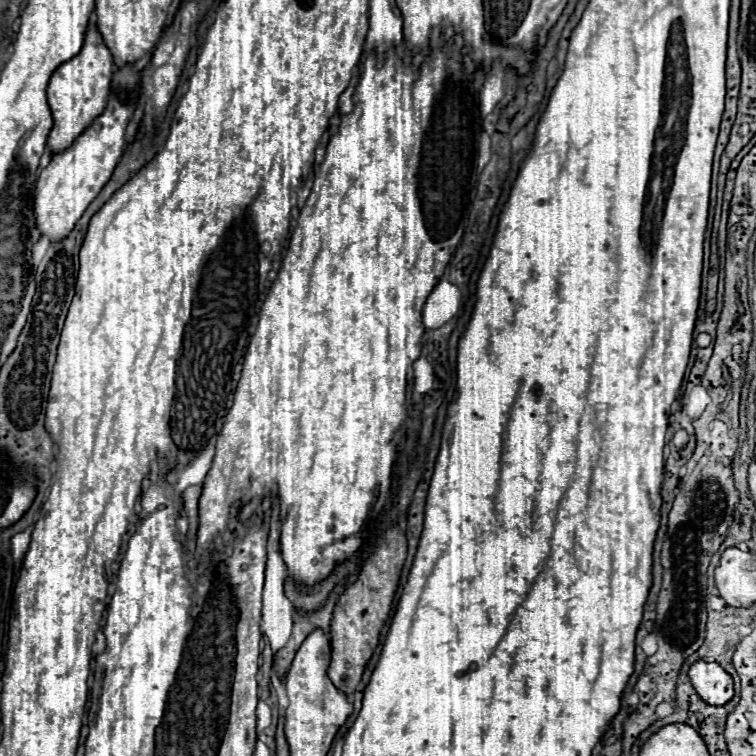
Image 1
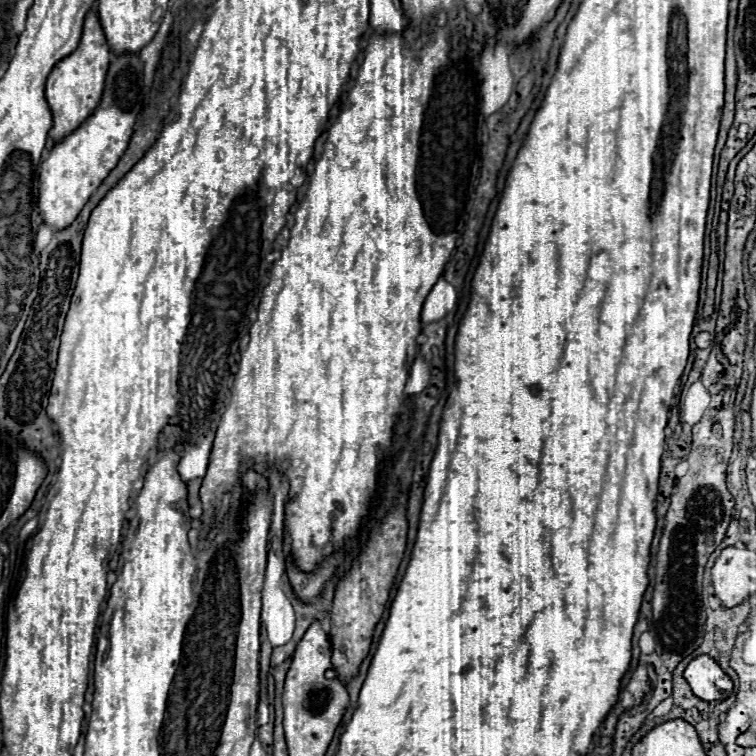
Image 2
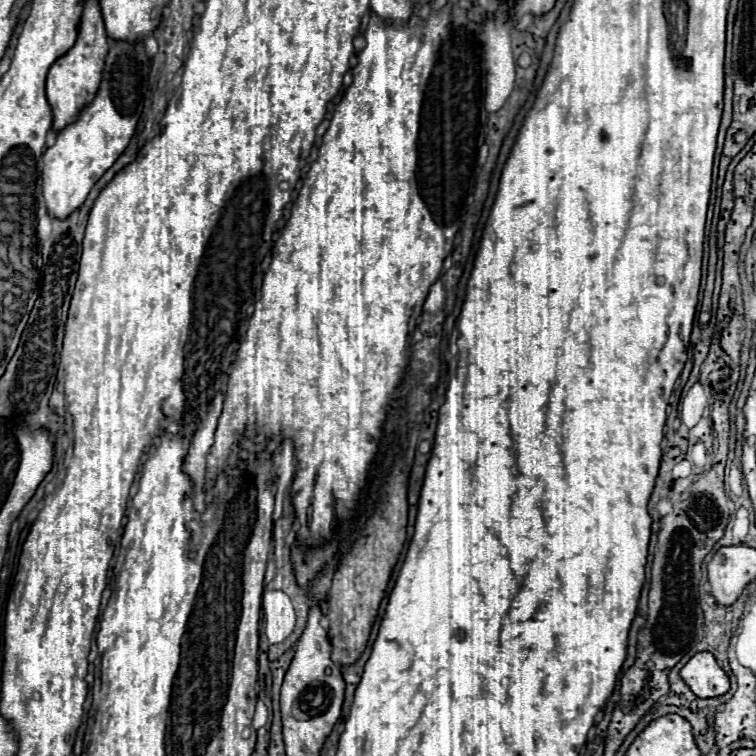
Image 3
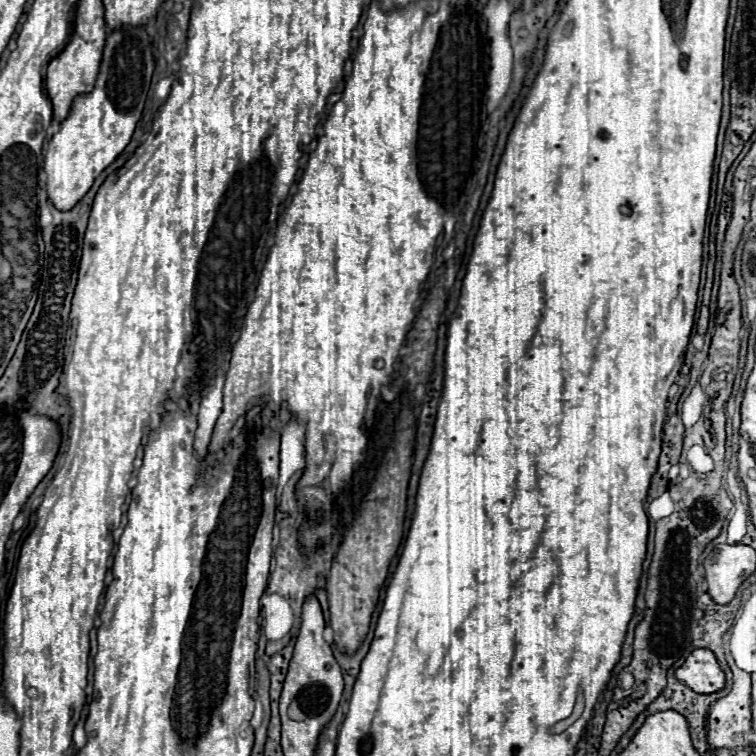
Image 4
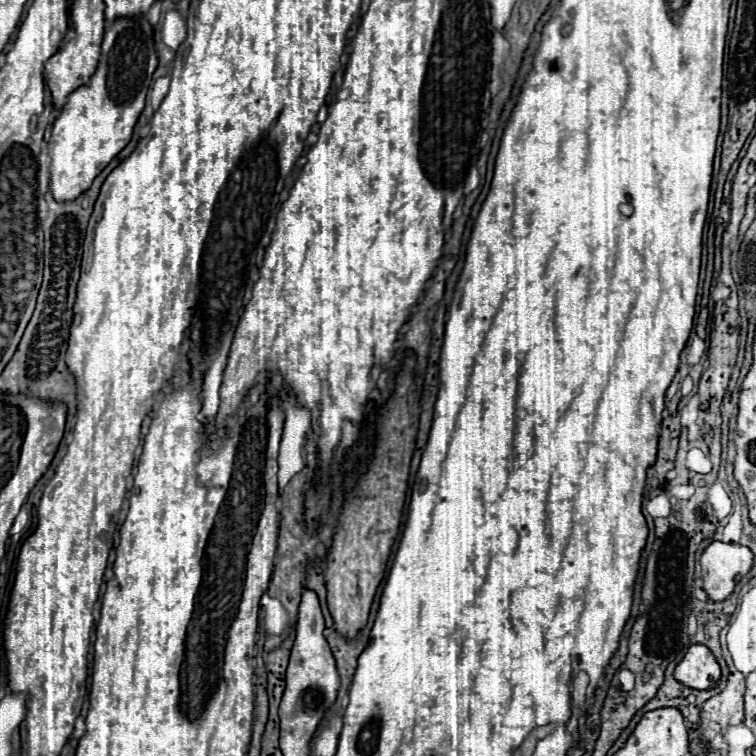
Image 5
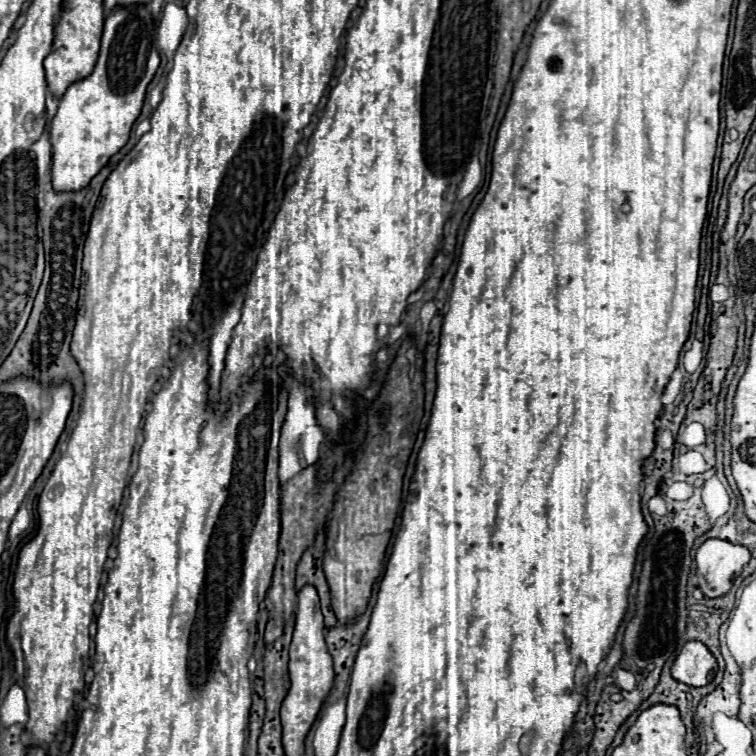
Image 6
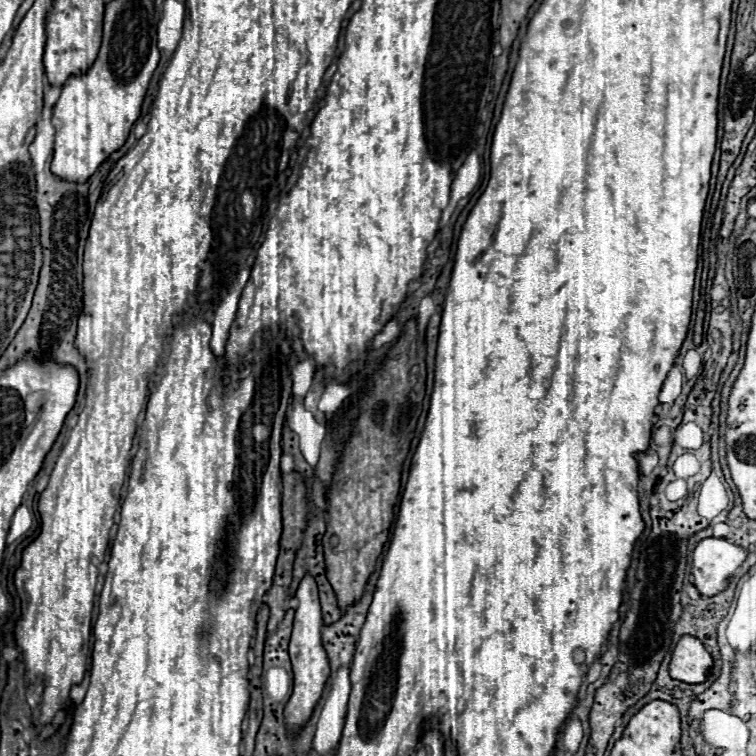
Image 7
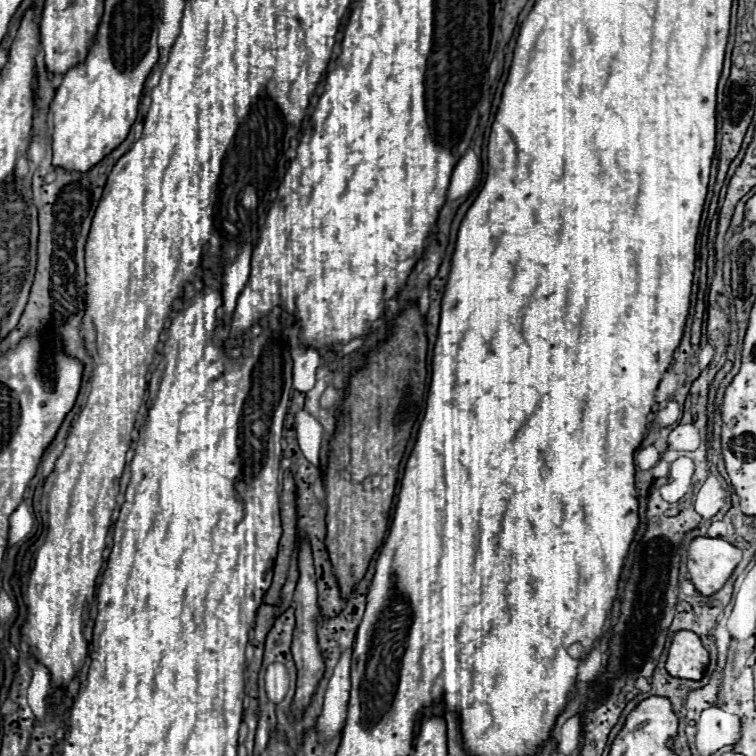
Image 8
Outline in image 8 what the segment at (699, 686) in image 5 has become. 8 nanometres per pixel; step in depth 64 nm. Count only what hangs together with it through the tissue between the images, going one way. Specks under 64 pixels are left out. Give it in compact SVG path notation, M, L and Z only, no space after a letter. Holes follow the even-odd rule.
M676 632L666 660L666 670L670 672L670 676L682 680L702 680L708 664L710 654L702 646L700 638L694 632Z

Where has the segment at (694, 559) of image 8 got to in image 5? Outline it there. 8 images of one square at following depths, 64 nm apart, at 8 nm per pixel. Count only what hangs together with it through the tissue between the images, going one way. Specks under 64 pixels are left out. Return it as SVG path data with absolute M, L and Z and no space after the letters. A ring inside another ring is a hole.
M712 542L700 556L704 592L714 602L724 602L754 564L750 548L740 544Z

